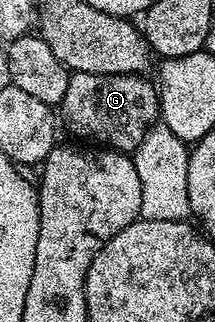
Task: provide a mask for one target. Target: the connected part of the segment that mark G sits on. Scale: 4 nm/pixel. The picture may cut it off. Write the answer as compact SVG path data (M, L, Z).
M73 72L68 81L68 93L64 93L60 104L60 119L66 122L66 127L74 135L82 139L91 139L106 149L123 153L132 153L144 141L151 127L159 122L158 88L153 82L141 75L89 75L88 73Z

